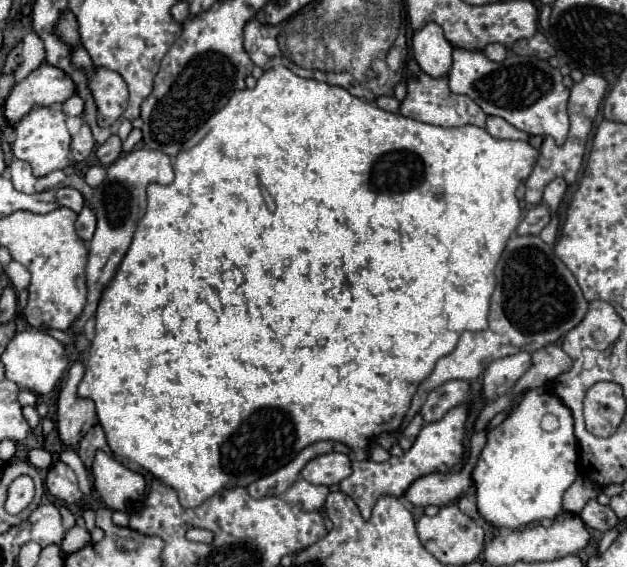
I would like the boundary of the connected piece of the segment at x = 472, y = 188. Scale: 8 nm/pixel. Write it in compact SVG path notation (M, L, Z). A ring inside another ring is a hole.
M277 68L277 70L267 70L259 80L257 86L253 90L245 88L235 92L229 102L217 112L213 114L197 132L195 136L183 144L181 152L175 156L173 160L173 170L175 170L175 180L167 186L161 184L149 184L147 186L147 212L141 218L141 222L137 224L137 230L133 234L133 242L115 274L115 278L111 280L111 284L105 288L99 308L97 308L97 324L95 324L95 340L89 346L89 358L85 364L85 376L78 387L79 398L89 398L95 402L95 410L97 410L97 420L105 430L105 438L109 448L113 450L115 456L123 456L129 458L133 462L137 462L141 468L145 468L147 472L151 472L155 478L159 478L165 484L171 484L171 488L175 488L179 492L179 502L185 508L195 508L195 504L201 504L203 500L211 498L215 492L223 490L223 488L237 488L237 486L249 486L251 482L269 476L273 472L277 472L279 468L283 468L285 464L289 464L305 446L319 442L319 440L335 440L335 442L343 442L347 444L353 452L351 452L351 460L367 460L367 448L369 448L369 438L379 434L379 432L395 432L407 412L407 406L411 404L411 398L417 390L417 386L421 384L421 380L425 380L435 362L441 356L447 356L459 336L465 330L485 330L487 328L487 312L489 312L489 298L491 292L495 288L495 264L509 240L509 236L515 232L517 224L519 224L519 216L521 216L521 208L515 190L519 186L519 182L523 178L529 178L531 168L537 162L539 152L527 144L527 142L515 142L515 140L495 140L487 134L487 130L483 128L475 128L475 126L461 126L461 128L441 128L441 126L431 126L431 124L423 124L419 120L413 118L405 118L401 114L393 114L387 110L381 110L375 104L369 104L353 94L349 94L345 88L341 86L331 86L325 82L317 82L317 80L305 80L295 76L291 70L287 68ZM435 192L443 192L443 198L435 198Z

